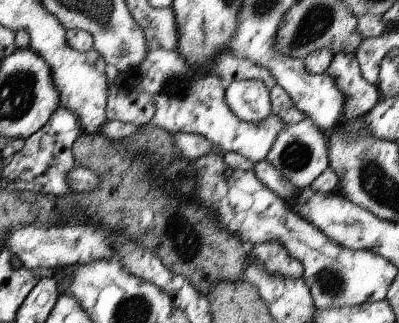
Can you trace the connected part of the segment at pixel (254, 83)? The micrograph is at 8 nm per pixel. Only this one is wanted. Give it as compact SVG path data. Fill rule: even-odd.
M261 80L235 81L226 88L225 102L239 120L257 124L273 114L269 91Z

